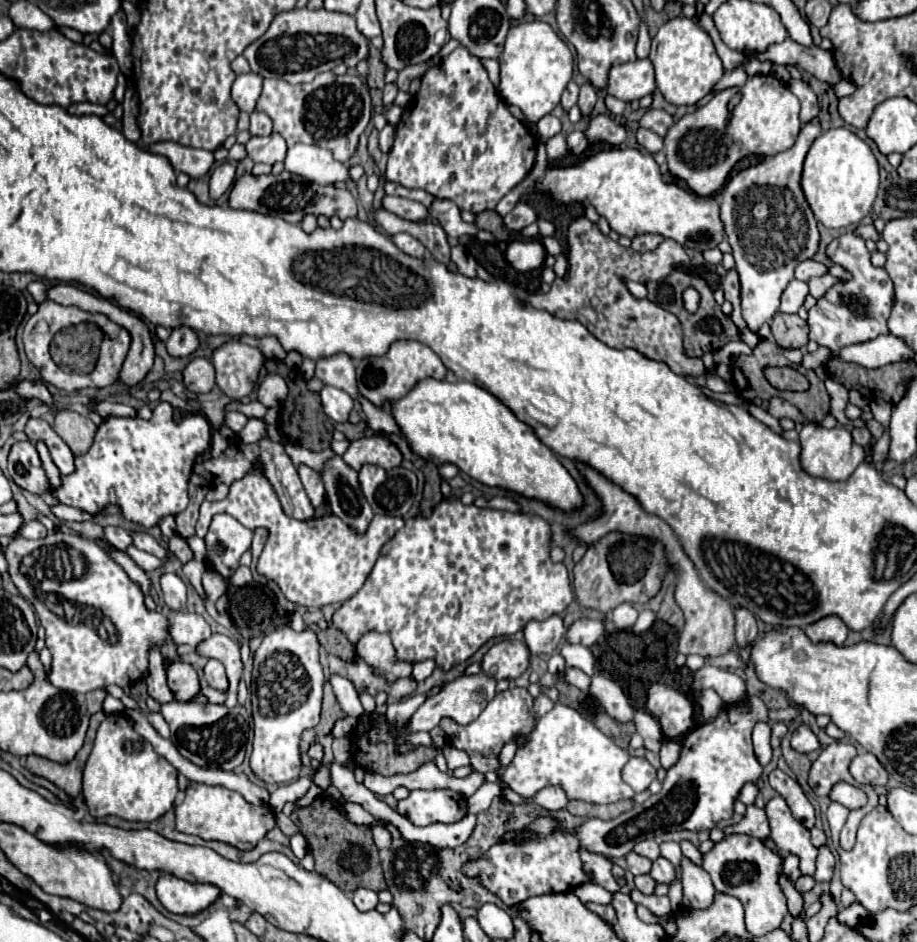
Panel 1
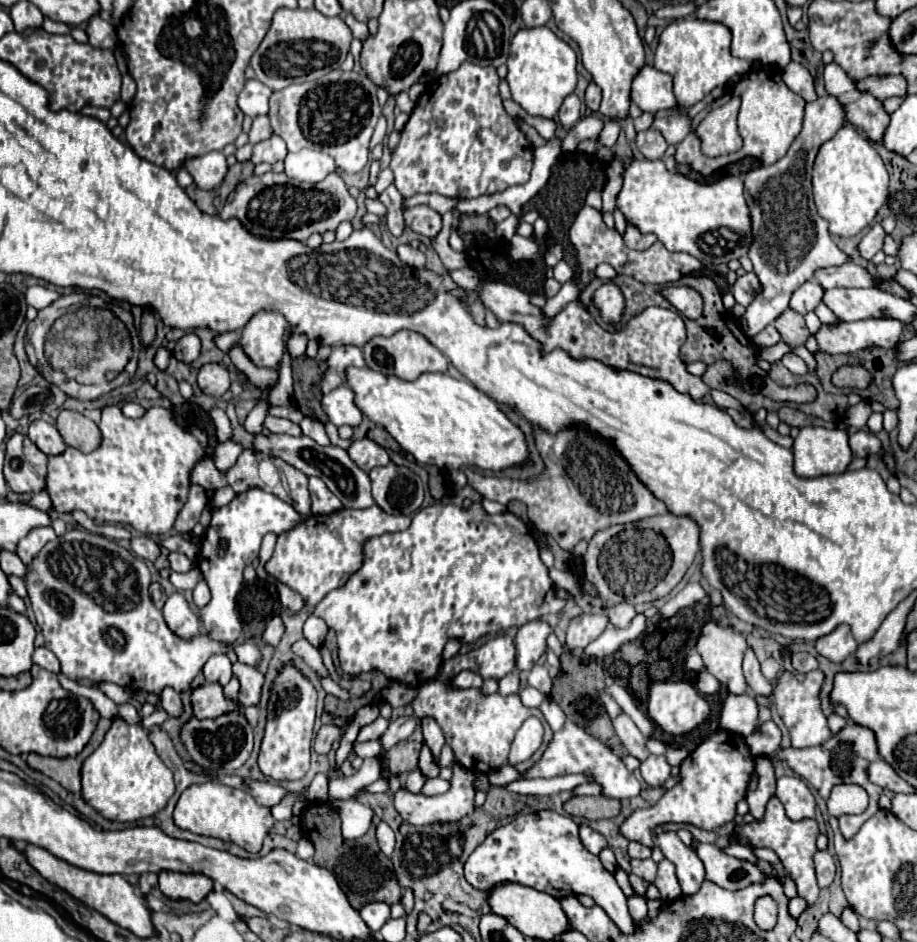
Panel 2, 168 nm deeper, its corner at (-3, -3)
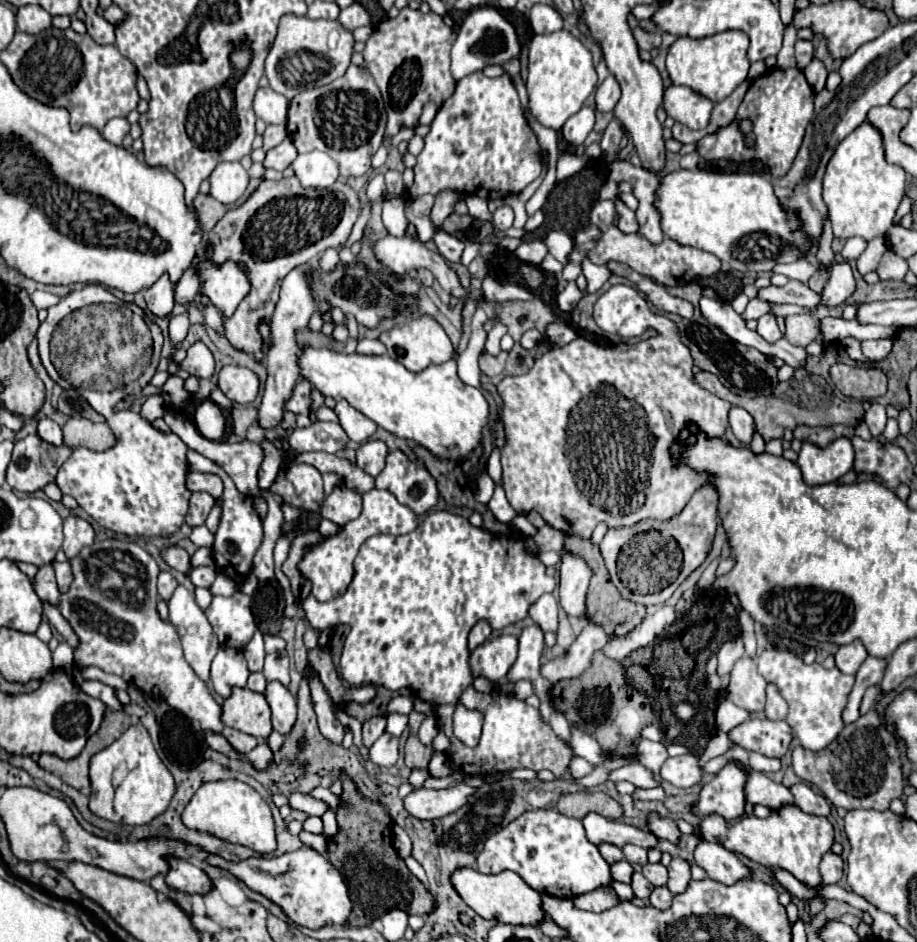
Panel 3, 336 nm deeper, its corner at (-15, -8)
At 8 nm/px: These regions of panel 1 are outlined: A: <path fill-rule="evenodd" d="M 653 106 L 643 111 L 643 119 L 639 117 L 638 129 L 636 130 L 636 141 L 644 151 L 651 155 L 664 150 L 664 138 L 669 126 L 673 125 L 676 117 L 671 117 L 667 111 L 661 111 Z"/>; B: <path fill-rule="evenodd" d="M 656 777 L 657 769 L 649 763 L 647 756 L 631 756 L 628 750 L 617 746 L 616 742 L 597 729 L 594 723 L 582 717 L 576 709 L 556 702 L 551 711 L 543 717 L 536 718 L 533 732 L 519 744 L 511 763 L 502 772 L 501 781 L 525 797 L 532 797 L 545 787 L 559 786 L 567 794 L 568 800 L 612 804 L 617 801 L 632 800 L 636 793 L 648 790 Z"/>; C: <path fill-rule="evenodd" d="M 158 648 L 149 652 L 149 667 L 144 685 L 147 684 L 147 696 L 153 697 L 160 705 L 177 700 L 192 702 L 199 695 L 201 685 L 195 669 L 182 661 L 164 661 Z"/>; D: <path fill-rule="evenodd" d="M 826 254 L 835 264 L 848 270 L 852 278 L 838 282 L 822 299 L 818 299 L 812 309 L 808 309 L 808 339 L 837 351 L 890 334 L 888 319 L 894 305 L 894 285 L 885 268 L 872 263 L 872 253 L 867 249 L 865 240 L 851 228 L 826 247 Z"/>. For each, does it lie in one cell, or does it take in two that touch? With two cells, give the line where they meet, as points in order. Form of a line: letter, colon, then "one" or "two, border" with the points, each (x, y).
A: two, border (639, 126), (651, 129), (663, 138)
B: two, border (632, 756), (622, 767), (621, 777), (636, 792)
C: two, border (166, 662), (165, 676), (168, 688), (174, 699)
D: one

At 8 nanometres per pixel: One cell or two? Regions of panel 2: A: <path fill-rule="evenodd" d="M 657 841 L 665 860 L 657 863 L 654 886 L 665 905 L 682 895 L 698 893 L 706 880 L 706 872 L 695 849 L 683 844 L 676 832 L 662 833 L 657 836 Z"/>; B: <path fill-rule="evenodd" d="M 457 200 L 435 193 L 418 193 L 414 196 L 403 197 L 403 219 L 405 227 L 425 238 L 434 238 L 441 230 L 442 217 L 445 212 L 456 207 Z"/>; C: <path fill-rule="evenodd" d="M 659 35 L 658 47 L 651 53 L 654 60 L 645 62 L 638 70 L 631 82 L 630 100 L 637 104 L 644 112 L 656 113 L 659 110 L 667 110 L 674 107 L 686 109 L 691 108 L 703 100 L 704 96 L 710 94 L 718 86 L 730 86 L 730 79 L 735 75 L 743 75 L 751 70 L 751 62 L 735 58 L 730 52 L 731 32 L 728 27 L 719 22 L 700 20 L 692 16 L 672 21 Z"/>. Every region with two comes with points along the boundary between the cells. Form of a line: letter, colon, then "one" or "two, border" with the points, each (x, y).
A: two, border (665, 859), (675, 869), (675, 876), (682, 894)
B: two, border (404, 208), (424, 204), (441, 214)
C: two, border (650, 63), (666, 72), (672, 78), (673, 96), (678, 106)

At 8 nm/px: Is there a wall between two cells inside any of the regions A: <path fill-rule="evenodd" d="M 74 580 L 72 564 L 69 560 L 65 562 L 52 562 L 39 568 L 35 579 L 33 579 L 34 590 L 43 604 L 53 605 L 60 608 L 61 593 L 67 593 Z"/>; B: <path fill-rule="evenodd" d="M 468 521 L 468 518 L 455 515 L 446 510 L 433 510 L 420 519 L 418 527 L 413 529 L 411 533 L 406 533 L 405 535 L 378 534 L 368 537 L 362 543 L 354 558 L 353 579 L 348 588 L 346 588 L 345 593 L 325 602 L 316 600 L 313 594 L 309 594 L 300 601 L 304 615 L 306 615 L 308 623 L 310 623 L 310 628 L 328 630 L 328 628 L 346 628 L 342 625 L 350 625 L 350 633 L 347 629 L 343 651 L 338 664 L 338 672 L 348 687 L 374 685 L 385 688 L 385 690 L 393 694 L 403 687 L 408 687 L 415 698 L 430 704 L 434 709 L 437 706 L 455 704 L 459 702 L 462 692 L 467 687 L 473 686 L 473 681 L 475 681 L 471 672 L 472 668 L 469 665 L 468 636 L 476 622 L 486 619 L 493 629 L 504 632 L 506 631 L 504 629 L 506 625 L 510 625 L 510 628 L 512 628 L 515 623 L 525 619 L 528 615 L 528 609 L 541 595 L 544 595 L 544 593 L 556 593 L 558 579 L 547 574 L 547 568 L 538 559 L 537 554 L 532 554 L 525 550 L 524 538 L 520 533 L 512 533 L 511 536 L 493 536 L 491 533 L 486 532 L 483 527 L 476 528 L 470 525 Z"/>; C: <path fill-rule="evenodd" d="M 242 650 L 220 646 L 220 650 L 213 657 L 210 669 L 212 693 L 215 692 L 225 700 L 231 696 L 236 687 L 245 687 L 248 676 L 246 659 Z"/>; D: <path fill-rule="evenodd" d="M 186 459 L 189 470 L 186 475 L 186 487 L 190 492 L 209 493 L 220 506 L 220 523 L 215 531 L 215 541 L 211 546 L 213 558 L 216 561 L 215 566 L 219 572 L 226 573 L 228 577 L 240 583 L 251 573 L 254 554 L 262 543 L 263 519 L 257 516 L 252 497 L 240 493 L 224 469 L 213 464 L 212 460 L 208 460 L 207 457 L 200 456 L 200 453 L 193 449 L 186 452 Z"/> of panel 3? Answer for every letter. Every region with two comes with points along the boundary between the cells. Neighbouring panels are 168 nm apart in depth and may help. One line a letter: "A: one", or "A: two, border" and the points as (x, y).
A: two, border (52, 564), (57, 588), (61, 592)
B: one
C: one
D: two, border (189, 472), (199, 471), (215, 474), (222, 482), (222, 491), (217, 499)

